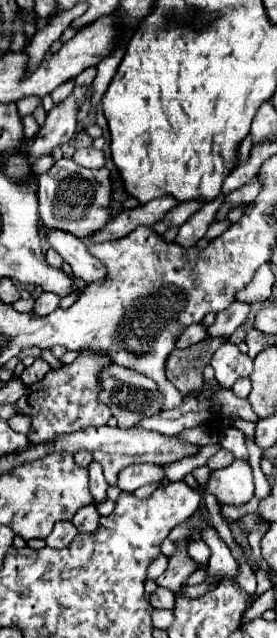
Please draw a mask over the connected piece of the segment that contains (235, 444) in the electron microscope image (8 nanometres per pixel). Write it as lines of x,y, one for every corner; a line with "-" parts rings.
226,429
224,439
220,439
220,445
226,447
228,451
232,451
236,457
246,457
246,445
244,445
244,433
240,429

